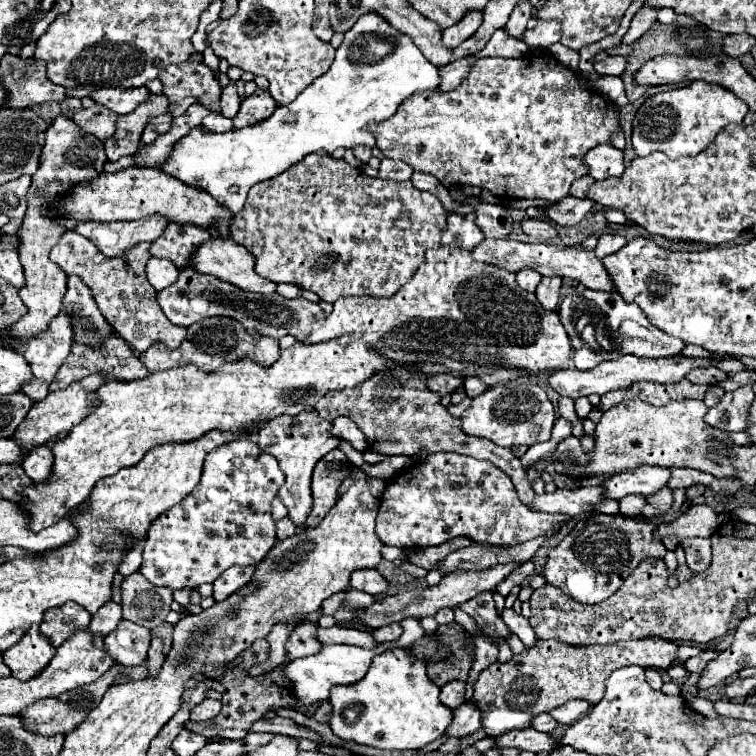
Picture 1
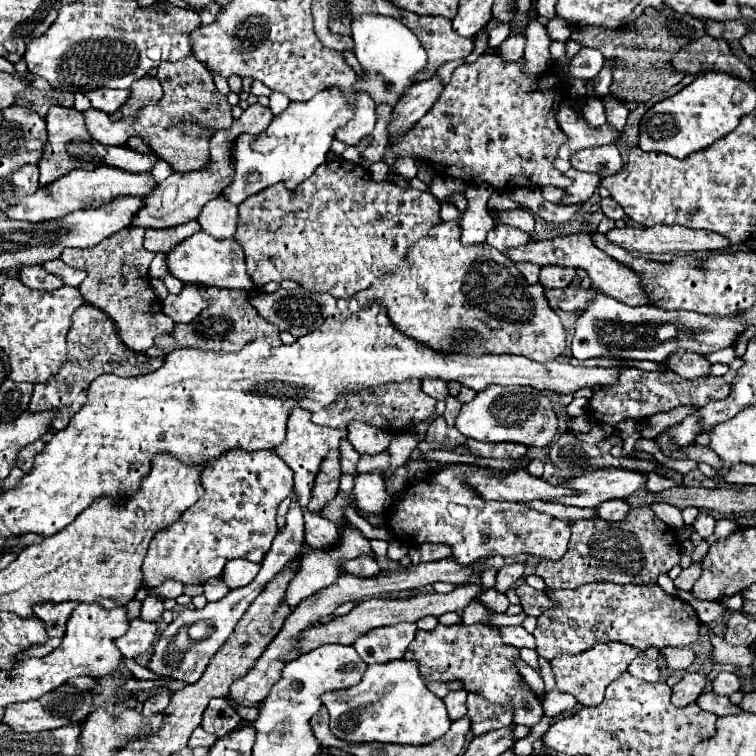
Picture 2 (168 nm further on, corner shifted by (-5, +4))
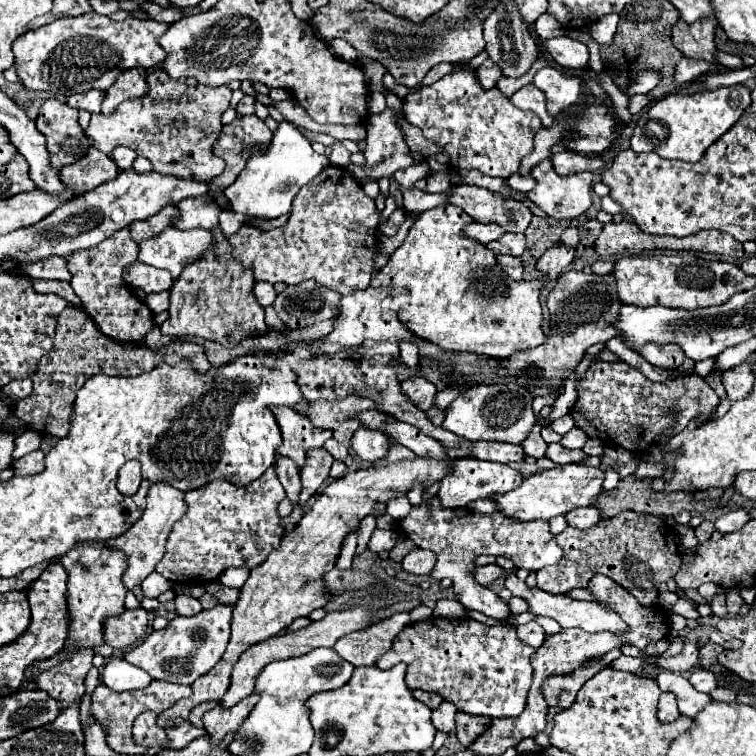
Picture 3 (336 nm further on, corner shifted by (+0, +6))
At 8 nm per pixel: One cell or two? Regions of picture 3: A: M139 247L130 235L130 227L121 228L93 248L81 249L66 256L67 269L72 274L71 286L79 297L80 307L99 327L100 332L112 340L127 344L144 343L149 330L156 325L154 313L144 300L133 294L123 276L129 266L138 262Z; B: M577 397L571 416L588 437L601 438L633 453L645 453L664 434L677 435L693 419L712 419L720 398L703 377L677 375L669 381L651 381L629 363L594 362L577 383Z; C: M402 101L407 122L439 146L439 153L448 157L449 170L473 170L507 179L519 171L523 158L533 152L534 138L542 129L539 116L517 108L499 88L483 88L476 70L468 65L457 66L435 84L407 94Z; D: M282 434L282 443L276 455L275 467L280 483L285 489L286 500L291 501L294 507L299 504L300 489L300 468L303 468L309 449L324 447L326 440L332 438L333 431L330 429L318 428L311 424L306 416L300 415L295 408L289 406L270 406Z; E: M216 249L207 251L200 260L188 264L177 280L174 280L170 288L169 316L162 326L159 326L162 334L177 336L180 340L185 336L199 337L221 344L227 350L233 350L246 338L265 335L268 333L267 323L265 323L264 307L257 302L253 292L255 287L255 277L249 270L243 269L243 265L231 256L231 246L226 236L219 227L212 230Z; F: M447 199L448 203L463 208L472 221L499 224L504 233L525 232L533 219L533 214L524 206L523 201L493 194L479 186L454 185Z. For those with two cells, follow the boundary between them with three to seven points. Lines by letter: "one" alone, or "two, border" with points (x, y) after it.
A: one
B: one
C: one
D: two, border (277, 454), (288, 457), (299, 469)
E: one
F: one

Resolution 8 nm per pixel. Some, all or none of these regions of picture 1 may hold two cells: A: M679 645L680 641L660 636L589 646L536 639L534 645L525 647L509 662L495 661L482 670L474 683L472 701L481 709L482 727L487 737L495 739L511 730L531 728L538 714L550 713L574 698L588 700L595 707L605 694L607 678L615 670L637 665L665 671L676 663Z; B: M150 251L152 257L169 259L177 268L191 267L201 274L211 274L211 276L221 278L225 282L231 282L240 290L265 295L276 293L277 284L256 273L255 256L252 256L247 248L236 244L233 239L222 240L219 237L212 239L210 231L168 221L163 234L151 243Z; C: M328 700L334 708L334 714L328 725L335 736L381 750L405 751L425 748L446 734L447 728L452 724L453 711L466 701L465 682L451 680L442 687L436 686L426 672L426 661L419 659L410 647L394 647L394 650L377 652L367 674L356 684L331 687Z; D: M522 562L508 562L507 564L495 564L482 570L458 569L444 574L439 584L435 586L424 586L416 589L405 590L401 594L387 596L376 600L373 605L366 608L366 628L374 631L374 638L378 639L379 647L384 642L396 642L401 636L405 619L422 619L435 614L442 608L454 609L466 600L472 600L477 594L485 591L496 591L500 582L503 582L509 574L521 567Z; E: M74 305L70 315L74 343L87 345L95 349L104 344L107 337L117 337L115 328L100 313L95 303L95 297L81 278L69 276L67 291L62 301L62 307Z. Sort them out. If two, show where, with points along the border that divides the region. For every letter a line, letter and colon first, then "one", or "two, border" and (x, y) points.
A: one
B: two, border (212, 239), (205, 241), (196, 250), (190, 259), (190, 266)
C: two, border (440, 687), (440, 700), (454, 710)
D: two, border (401, 623), (393, 621), (373, 630)
E: one

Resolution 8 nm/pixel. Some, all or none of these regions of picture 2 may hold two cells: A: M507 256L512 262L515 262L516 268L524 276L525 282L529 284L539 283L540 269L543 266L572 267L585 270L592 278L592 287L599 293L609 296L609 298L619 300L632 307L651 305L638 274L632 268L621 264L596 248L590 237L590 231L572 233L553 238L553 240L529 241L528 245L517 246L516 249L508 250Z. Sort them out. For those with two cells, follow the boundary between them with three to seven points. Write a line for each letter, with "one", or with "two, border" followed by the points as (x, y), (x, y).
A: two, border (515, 263), (522, 260), (531, 261), (540, 267)

